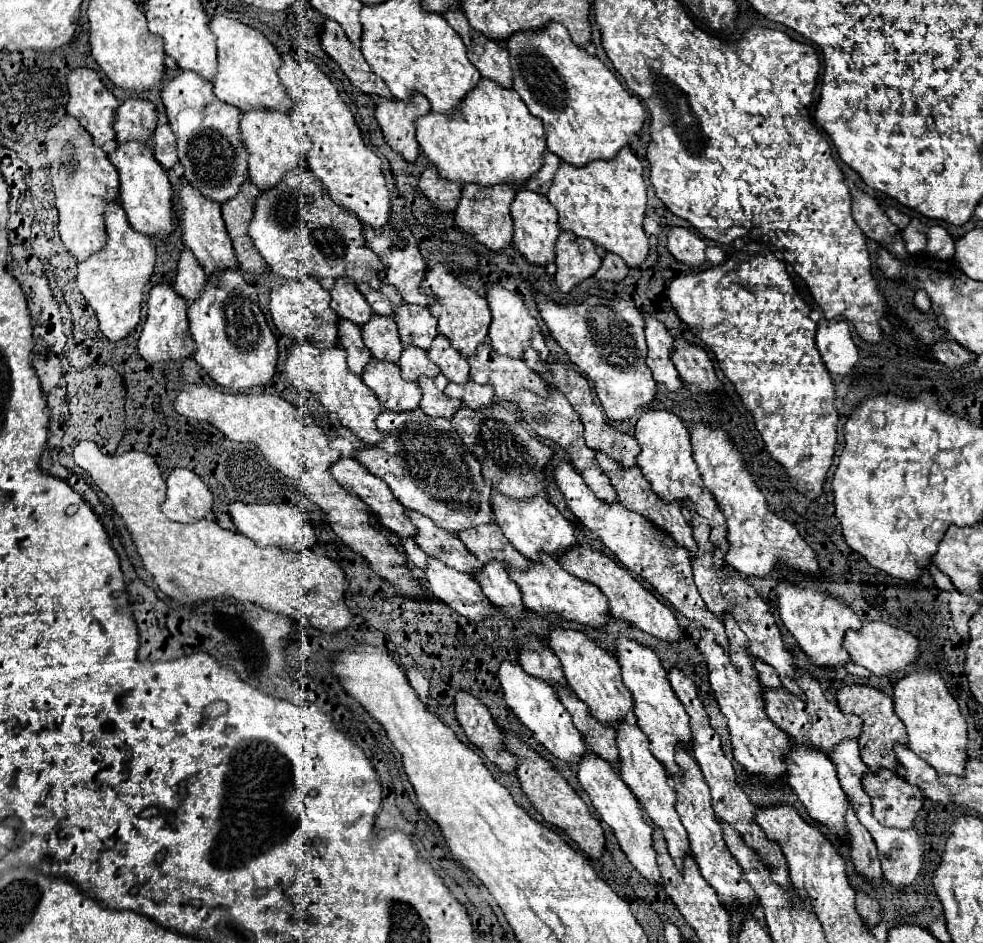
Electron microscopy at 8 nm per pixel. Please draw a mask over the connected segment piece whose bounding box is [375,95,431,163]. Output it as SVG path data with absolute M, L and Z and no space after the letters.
M413 95L411 103L399 99L379 99L375 117L381 125L385 141L407 163L415 163L419 157L419 143L415 139L415 121L431 111L429 101L423 95Z

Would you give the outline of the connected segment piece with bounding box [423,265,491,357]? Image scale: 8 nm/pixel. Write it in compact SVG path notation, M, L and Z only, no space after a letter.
M435 265L427 271L423 287L435 293L437 301L435 305L431 305L431 315L439 323L439 333L445 335L463 357L475 355L477 347L487 341L487 331L491 325L491 311L487 301L471 291L467 285L463 285L459 279L455 279L455 275L449 273L443 265Z

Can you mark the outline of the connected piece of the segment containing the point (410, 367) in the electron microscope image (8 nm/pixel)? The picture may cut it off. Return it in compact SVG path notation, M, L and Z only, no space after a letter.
M405 347L403 355L399 359L399 369L403 373L403 379L417 383L419 377L435 379L439 375L439 367L429 363L427 353L417 347Z

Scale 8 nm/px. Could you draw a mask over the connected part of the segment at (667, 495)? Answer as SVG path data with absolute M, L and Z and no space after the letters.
M649 409L641 415L641 419L635 425L635 439L641 445L641 453L637 457L637 465L643 473L643 477L651 483L655 495L663 499L665 503L683 503L691 501L695 511L705 517L711 525L711 543L715 547L715 559L713 563L719 567L719 573L725 575L725 551L727 551L727 527L725 517L719 511L719 505L715 503L715 497L711 493L703 493L703 481L697 471L697 463L693 461L693 449L687 427L669 411L657 411Z

